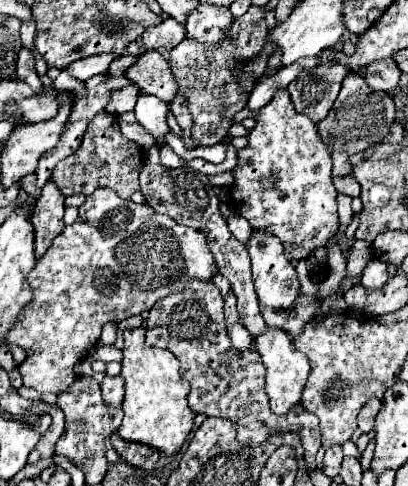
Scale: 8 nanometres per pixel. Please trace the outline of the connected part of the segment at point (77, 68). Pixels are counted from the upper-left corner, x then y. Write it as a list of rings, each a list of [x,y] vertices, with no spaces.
[[[97,54],[97,56],[89,56],[89,58],[81,58],[77,62],[73,62],[67,72],[71,76],[75,76],[77,80],[85,82],[87,78],[91,76],[97,76],[97,74],[107,74],[109,68],[111,68],[111,62],[117,60],[119,56],[115,54]]]

